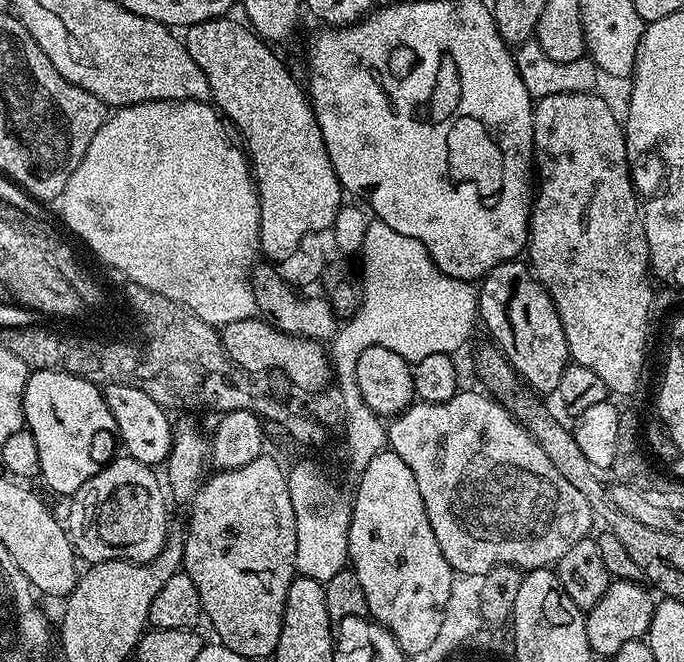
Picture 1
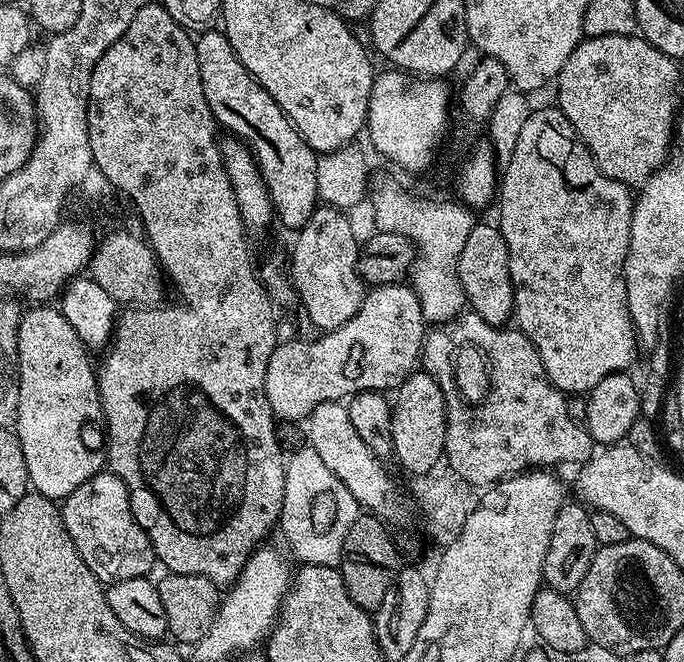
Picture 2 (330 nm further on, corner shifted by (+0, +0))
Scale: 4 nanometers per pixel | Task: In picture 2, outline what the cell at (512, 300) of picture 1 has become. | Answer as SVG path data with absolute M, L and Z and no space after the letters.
M477 222L472 227L466 243L462 245L462 255L458 258L458 278L462 282L467 307L483 320L504 326L513 319L516 285L510 278L510 254L506 250L506 238L502 238L495 223Z

